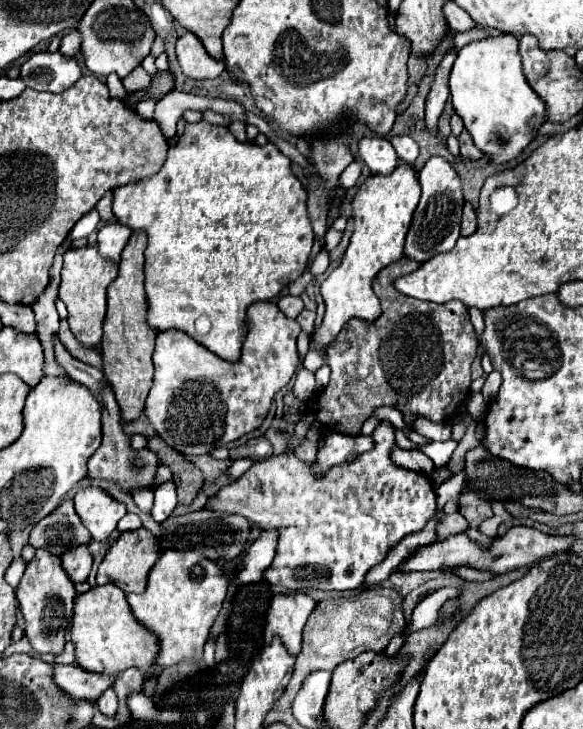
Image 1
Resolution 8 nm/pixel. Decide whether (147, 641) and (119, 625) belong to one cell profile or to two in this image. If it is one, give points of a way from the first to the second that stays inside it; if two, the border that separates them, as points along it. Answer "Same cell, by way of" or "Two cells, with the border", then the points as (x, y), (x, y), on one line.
Same cell, by way of (131, 638)

